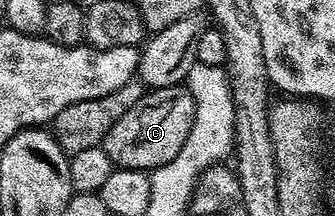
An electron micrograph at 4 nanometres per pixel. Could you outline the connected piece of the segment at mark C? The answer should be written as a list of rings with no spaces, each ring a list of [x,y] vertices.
[[[185,86],[155,87],[147,90],[142,99],[136,101],[136,105],[132,105],[132,109],[128,109],[128,113],[124,113],[124,117],[120,117],[120,121],[116,121],[116,125],[112,125],[112,129],[108,129],[106,140],[103,141],[101,147],[108,153],[115,168],[140,169],[149,173],[155,171],[160,165],[168,165],[168,161],[172,161],[172,157],[176,157],[176,153],[180,153],[180,149],[184,149],[184,141],[188,141],[188,129],[192,129],[195,117],[194,98]]]

